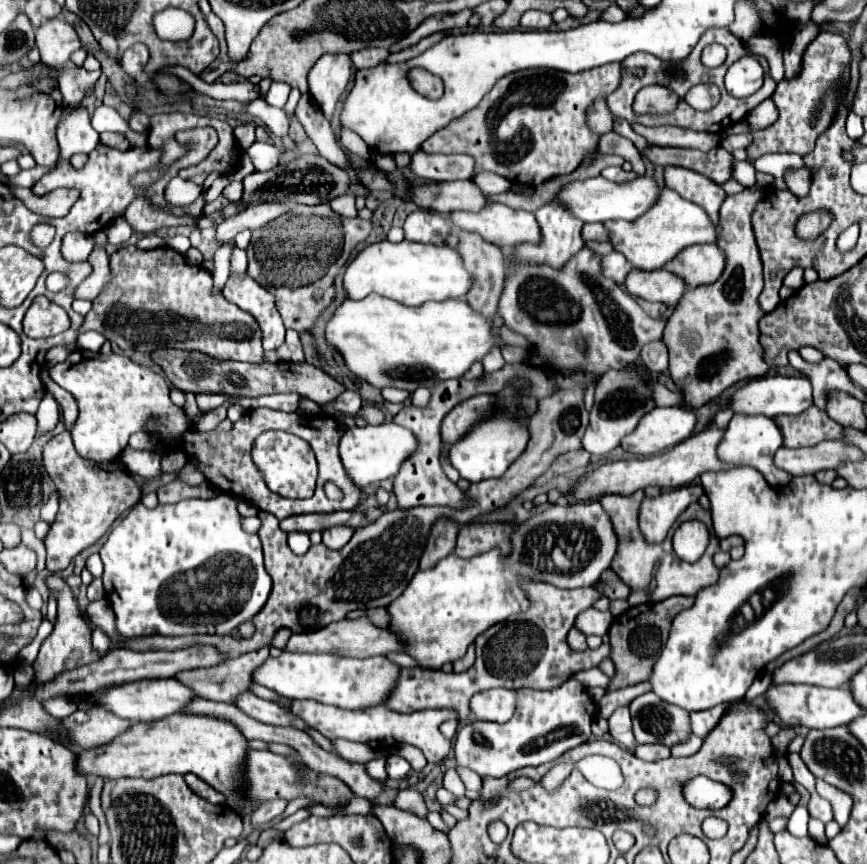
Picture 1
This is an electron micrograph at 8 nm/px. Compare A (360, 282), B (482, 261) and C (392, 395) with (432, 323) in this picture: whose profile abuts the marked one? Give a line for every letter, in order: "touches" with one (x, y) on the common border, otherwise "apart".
A: touches (402, 302)
B: touches (476, 310)
C: touches (397, 388)

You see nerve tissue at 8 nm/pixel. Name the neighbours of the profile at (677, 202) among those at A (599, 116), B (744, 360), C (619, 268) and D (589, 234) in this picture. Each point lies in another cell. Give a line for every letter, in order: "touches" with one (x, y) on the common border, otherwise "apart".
A: apart
B: touches (717, 233)
C: touches (625, 258)
D: touches (607, 230)

